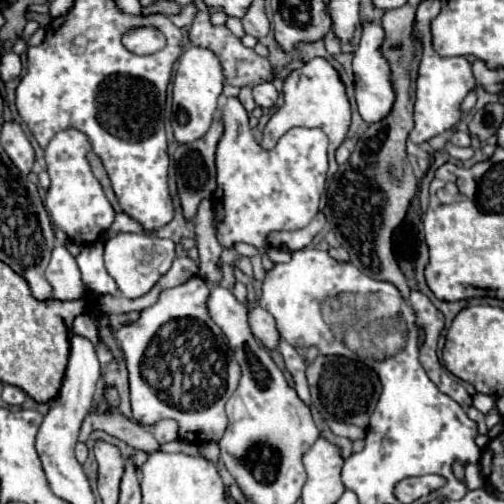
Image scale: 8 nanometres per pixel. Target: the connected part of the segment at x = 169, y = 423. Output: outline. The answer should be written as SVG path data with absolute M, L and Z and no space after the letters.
M159 420L151 428L151 432L159 442L171 442L171 440L179 438L179 426L175 424L175 420Z

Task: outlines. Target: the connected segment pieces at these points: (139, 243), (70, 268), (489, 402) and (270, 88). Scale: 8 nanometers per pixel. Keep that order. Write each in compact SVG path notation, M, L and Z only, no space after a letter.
M119 234L105 242L105 268L117 282L119 290L131 300L147 294L155 286L155 282L171 268L173 258L175 258L175 244L171 240L157 236Z
M65 246L53 248L53 256L51 256L51 262L47 266L45 276L53 286L53 298L57 298L57 300L79 300L85 296L85 288L81 284L77 262L67 252Z
M475 394L473 396L473 406L483 414L487 414L495 406L495 400L491 396L487 396L487 394Z
M263 82L263 84L253 86L253 96L255 96L257 106L261 106L261 108L273 108L277 102L277 90L271 82Z

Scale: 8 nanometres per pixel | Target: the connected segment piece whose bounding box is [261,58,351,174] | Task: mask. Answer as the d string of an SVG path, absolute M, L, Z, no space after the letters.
M313 58L313 60L305 62L301 68L293 70L285 78L283 94L285 94L285 104L267 122L267 126L263 130L261 146L265 150L271 150L277 144L277 140L295 126L321 128L329 136L329 174L335 174L337 172L335 150L345 140L345 136L349 132L349 124L351 124L351 104L349 104L345 84L341 82L339 72L325 58Z

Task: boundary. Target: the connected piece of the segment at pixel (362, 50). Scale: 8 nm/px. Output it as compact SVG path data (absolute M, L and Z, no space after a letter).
M363 22L361 24L363 34L359 48L353 54L353 72L355 72L355 98L357 98L357 108L359 114L365 122L375 124L391 112L395 104L395 90L391 84L391 66L387 64L387 58L381 52L383 46L383 26L379 22Z

